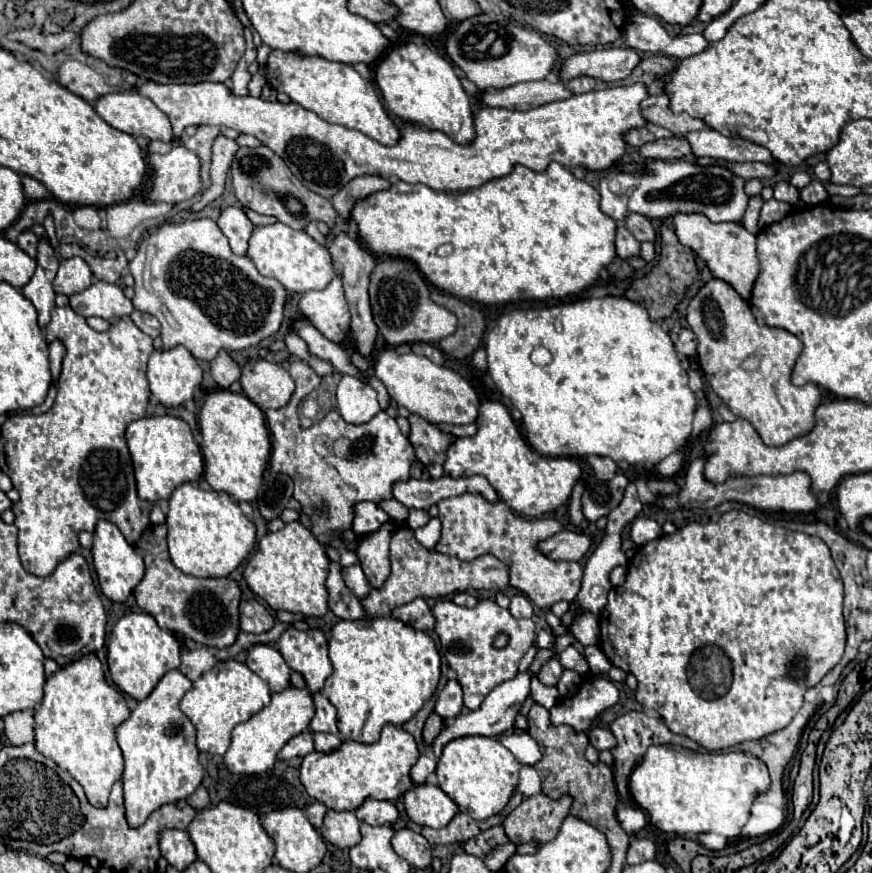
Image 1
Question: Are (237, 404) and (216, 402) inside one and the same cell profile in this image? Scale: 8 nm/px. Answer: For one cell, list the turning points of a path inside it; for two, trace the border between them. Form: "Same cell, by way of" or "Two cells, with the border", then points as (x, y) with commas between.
Same cell, by way of (235, 399)

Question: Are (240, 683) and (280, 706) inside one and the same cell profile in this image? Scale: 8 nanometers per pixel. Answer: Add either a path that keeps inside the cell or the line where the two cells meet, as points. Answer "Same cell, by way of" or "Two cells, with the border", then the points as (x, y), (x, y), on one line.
Two cells, with the border (224, 756), (231, 744), (233, 729), (239, 723), (248, 721), (255, 713), (261, 711), (263, 707), (268, 706), (272, 692)

